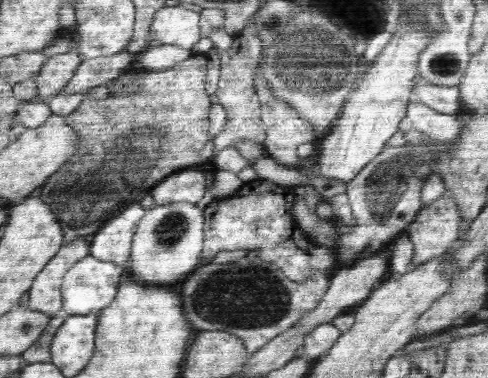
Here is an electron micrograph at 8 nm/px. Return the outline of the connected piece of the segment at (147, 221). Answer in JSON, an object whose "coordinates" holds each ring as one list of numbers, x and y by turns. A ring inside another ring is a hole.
{"coordinates":[[209,199,196,204,188,201,167,205,154,205,145,212,136,226,132,238,130,258,126,260,125,270,135,282,162,285,162,282,178,282,188,272,200,266,199,258,203,249,203,212]]}

